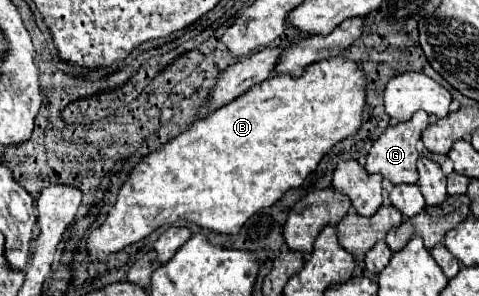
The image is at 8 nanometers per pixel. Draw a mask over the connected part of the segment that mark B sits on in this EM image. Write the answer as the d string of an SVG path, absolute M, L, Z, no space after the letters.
M350 18L326 36L314 34L294 46L284 48L280 64L274 70L276 76L254 86L252 92L246 92L246 96L240 96L210 116L194 122L178 138L142 158L124 182L106 222L98 230L90 232L90 258L106 258L128 244L140 242L164 224L198 224L220 234L238 234L252 214L272 206L288 190L302 186L306 176L316 170L318 162L330 152L334 144L354 136L362 128L362 114L366 106L366 74L354 60L340 56L362 36L362 28L364 18Z

